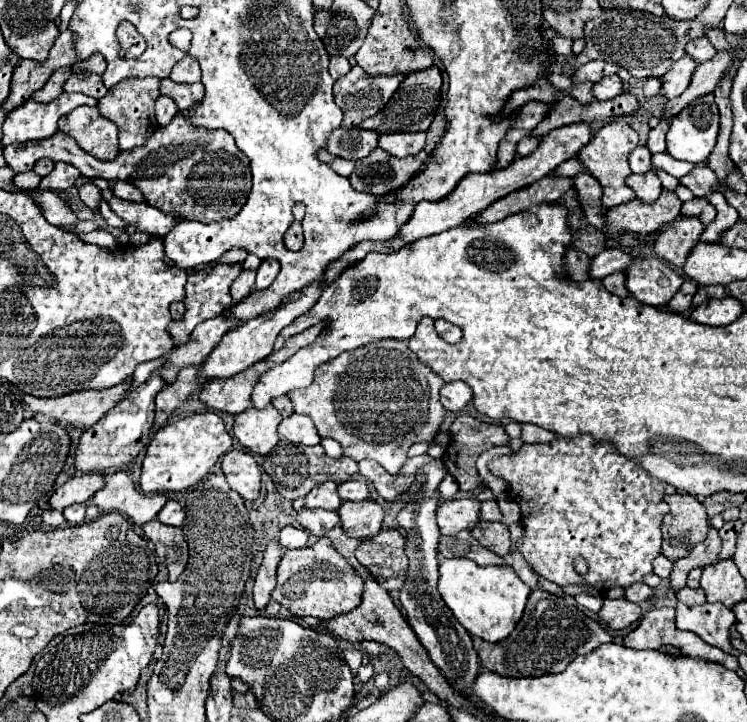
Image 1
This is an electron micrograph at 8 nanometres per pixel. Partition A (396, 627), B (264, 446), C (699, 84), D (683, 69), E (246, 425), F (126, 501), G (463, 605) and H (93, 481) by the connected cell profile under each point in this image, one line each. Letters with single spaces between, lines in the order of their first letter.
A
B E
C
D
F
G
H

